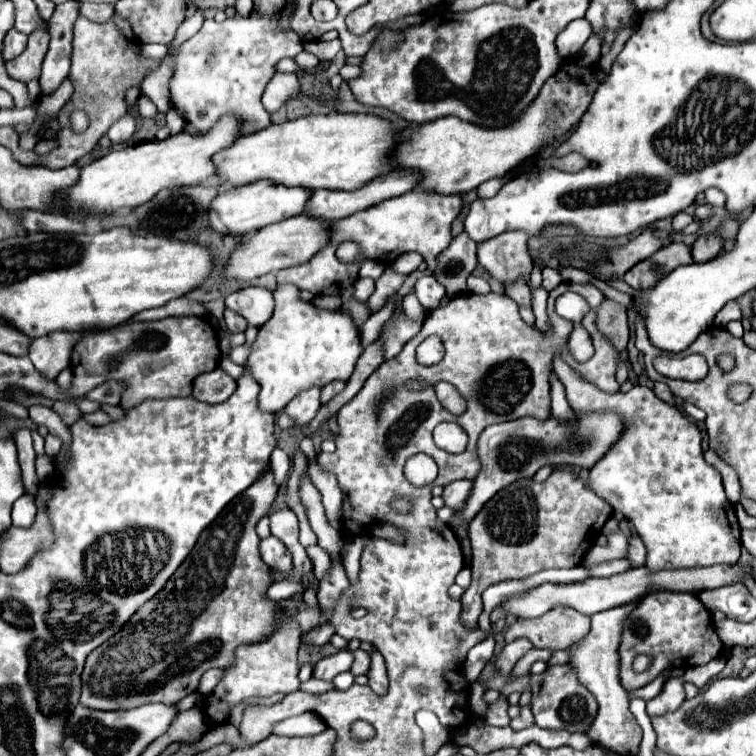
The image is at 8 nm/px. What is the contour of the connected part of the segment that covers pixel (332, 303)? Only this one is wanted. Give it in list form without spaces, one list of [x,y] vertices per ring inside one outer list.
[[[314,297],[312,299],[312,305],[320,307],[320,309],[328,309],[328,311],[338,311],[340,309],[340,297]]]

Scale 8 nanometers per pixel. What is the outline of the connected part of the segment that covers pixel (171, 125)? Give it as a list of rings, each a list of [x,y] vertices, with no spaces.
[[[170,109],[166,113],[166,127],[170,129],[170,135],[176,135],[184,125],[186,125],[186,119],[176,109]]]

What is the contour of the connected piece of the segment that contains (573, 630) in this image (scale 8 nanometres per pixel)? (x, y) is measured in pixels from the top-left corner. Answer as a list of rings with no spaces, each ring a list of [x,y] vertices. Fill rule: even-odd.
[[[554,607],[548,613],[544,613],[542,617],[536,619],[516,619],[516,623],[512,623],[508,627],[508,631],[504,633],[506,641],[514,641],[518,637],[526,637],[530,639],[538,649],[566,649],[572,643],[576,643],[578,639],[582,639],[586,633],[590,631],[590,617],[584,613],[578,613],[576,609],[570,607]]]

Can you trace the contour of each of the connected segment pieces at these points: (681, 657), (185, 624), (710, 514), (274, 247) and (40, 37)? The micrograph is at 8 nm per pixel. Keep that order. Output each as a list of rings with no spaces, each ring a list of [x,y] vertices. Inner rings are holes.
[[[658,591],[646,595],[634,611],[622,623],[622,641],[620,641],[620,683],[626,691],[638,689],[654,681],[666,667],[696,667],[704,665],[710,659],[718,657],[722,651],[722,641],[716,635],[714,623],[710,621],[710,611],[694,593],[670,593]],[[638,653],[648,653],[654,657],[654,663],[644,673],[632,671],[632,659]]]
[[[268,467],[266,473],[262,473],[262,477],[246,489],[246,493],[234,497],[234,501],[230,501],[216,521],[200,535],[192,555],[184,559],[174,577],[170,577],[150,601],[138,607],[138,611],[116,635],[88,655],[82,671],[82,705],[102,711],[134,709],[146,703],[174,705],[198,689],[198,681],[208,669],[228,667],[234,661],[234,649],[238,645],[264,641],[274,631],[278,603],[266,599],[270,569],[260,559],[260,539],[254,527],[268,513],[276,493],[278,485],[274,481],[272,467]]]
[[[559,356],[554,358],[554,371],[559,380],[565,387],[566,398],[570,407],[574,413],[578,415],[586,415],[586,413],[602,413],[602,411],[612,411],[612,413],[618,413],[622,417],[622,423],[624,423],[624,431],[620,435],[620,439],[608,449],[608,453],[598,461],[598,465],[594,465],[590,469],[590,479],[588,479],[588,485],[594,493],[598,493],[604,501],[608,501],[614,511],[620,511],[636,529],[636,533],[640,535],[640,539],[644,541],[646,545],[646,551],[648,551],[648,557],[646,557],[646,567],[650,571],[660,571],[660,569],[682,569],[682,567],[708,567],[708,565],[716,565],[716,563],[736,563],[738,557],[740,557],[740,525],[738,525],[738,519],[736,519],[736,513],[734,513],[734,507],[732,503],[726,499],[726,493],[724,493],[724,487],[722,487],[722,477],[720,473],[708,465],[704,461],[704,455],[702,455],[702,447],[700,447],[700,441],[702,441],[702,435],[698,431],[696,425],[692,425],[676,407],[670,407],[666,405],[664,401],[660,401],[652,389],[644,387],[644,385],[634,385],[634,391],[628,391],[628,393],[604,393],[600,389],[589,386],[591,383],[584,381],[576,371],[569,367]]]
[[[296,215],[296,217],[284,219],[282,223],[274,223],[274,225],[258,229],[252,235],[246,235],[246,239],[232,251],[232,255],[224,267],[224,279],[250,281],[254,277],[266,275],[270,271],[276,273],[280,269],[306,263],[326,243],[328,243],[328,227],[324,223],[320,223],[308,215]]]
[[[36,29],[34,33],[30,33],[26,49],[16,59],[6,61],[6,73],[12,79],[24,81],[24,83],[28,83],[32,79],[38,81],[44,55],[48,51],[48,41],[50,41],[48,29]]]

